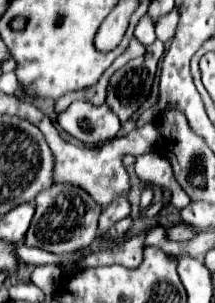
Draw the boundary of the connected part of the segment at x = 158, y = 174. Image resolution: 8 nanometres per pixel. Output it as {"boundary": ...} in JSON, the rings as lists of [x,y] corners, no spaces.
{"boundary":[[[158,153],[142,155],[142,157],[136,159],[136,165],[134,167],[136,167],[136,175],[140,177],[140,181],[150,183],[150,185],[156,185],[156,187],[168,187],[172,191],[172,203],[179,210],[188,203],[186,193],[176,183],[176,177],[174,177],[172,167],[168,165],[168,161],[162,155],[158,155]]]}

